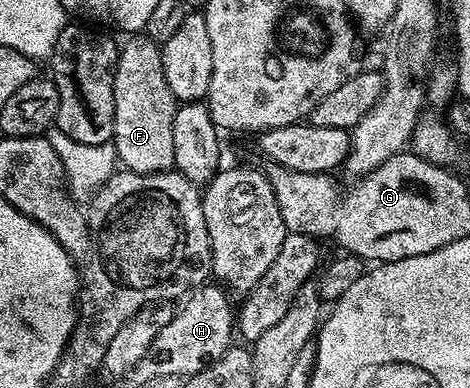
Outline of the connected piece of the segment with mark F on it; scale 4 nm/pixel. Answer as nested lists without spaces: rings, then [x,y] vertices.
[[[135,33],[117,51],[115,61],[115,153],[128,171],[152,175],[175,166],[173,117],[177,100],[165,81],[163,53],[158,42],[146,33]]]

